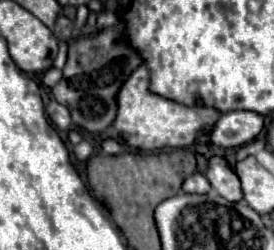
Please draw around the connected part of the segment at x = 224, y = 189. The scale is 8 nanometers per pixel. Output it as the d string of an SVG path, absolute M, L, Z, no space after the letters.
M211 158L209 170L207 170L207 180L217 190L217 194L221 194L225 200L229 200L229 202L243 200L243 190L241 190L239 178L223 158Z

